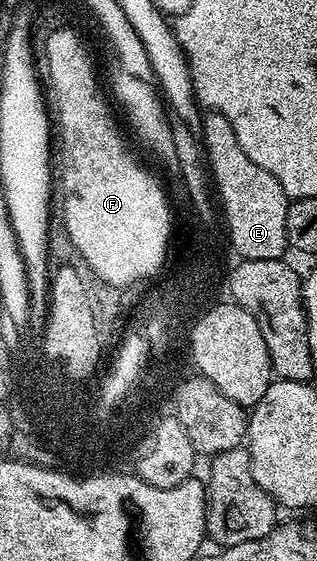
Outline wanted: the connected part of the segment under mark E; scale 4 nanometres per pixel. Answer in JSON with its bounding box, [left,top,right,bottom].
[201,112,289,257]

